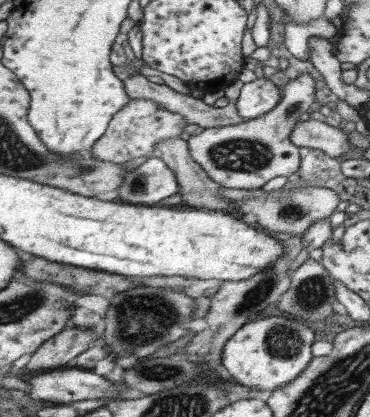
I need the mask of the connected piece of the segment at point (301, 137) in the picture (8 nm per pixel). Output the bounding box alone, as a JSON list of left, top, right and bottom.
[288,119,354,158]

